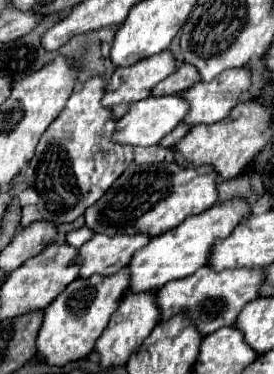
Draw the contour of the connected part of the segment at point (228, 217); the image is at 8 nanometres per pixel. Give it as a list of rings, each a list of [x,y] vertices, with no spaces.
[[[232,199],[228,203],[214,205],[200,215],[188,217],[184,223],[180,223],[172,231],[166,231],[158,237],[152,237],[150,243],[146,247],[142,247],[140,251],[136,251],[128,263],[128,271],[130,271],[130,285],[128,287],[130,287],[130,291],[132,293],[158,291],[168,281],[190,277],[194,271],[198,271],[198,267],[206,265],[208,251],[214,245],[214,241],[220,237],[228,237],[232,233],[232,229],[244,217],[248,217],[248,213],[250,213],[248,209],[250,207],[246,201]]]

